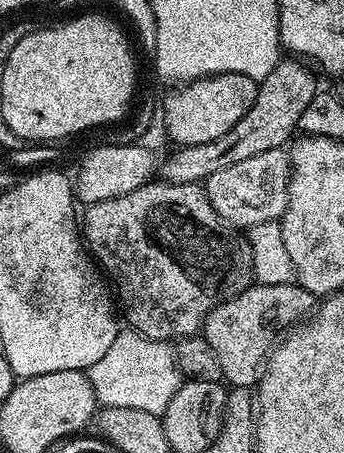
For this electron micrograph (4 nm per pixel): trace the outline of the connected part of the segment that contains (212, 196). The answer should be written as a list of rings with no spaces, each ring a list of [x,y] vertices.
[[[285,148],[264,151],[264,155],[252,155],[252,159],[243,159],[216,171],[204,182],[204,195],[210,200],[214,214],[229,223],[235,230],[249,231],[252,226],[269,221],[278,221],[285,215],[288,207],[288,187],[290,186],[290,155]]]

